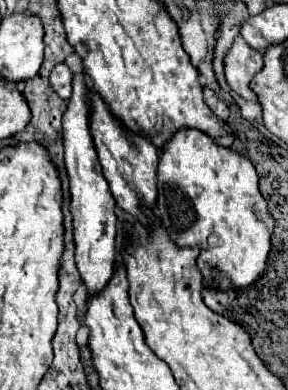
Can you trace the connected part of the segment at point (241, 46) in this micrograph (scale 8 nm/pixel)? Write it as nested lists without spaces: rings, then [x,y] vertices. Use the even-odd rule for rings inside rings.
[[[241,36],[235,38],[233,48],[225,54],[225,78],[231,90],[235,90],[245,100],[257,100],[251,90],[251,80],[263,68],[263,54],[255,52]]]

